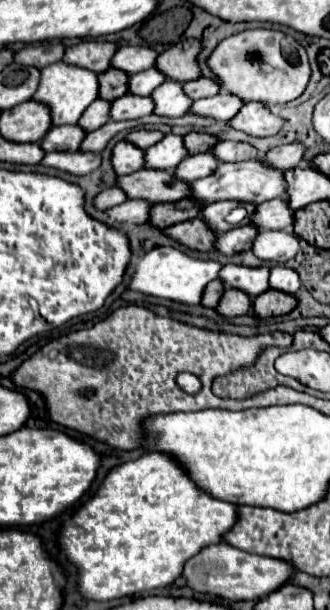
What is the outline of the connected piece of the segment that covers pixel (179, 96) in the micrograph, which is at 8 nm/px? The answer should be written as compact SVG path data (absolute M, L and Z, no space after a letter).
M167 80L163 82L153 94L155 102L155 114L159 116L183 116L191 110L191 98L183 92L183 84L177 80Z

